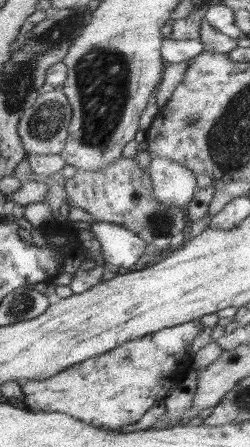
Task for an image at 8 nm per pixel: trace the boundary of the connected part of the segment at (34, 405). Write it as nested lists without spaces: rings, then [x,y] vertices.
[[[201,320],[166,327],[126,341],[107,353],[86,359],[39,381],[20,381],[22,401],[34,412],[59,412],[87,425],[118,430],[137,423],[157,401],[164,400],[174,383],[191,368],[189,343],[203,331]]]

